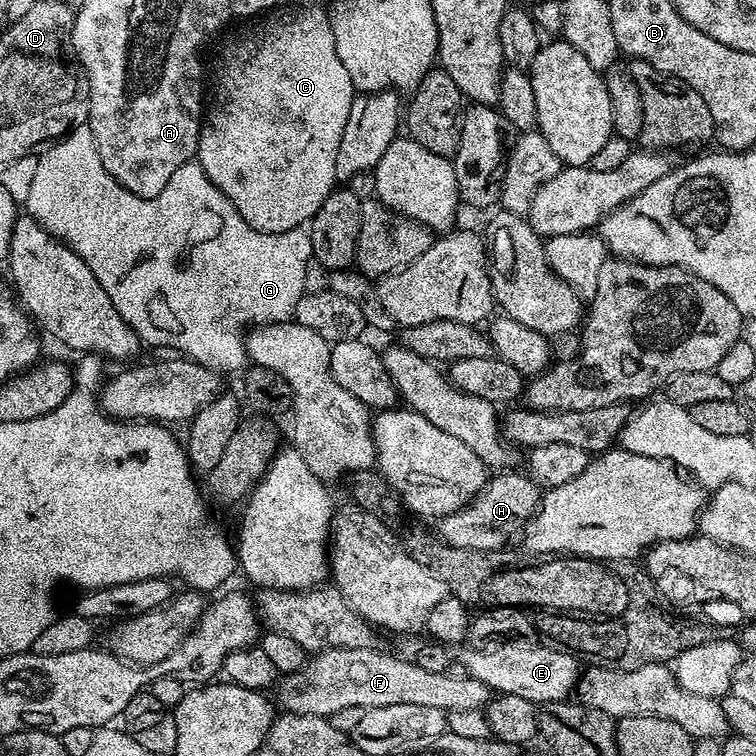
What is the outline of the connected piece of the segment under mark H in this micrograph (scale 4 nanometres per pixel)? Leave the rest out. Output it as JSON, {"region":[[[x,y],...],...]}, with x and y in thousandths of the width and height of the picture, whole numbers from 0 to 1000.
{"region":[[[661,622],[655,626],[622,665],[594,683],[581,684],[581,713],[595,724],[614,724],[627,729],[660,730],[673,724],[677,713],[692,705],[698,689],[714,669],[717,647],[692,623]]]}

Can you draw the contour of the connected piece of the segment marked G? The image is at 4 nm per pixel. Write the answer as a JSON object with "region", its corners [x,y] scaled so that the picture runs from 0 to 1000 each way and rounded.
{"region":[[[115,163],[101,165],[89,180],[60,194],[52,206],[53,213],[49,214],[48,224],[42,228],[42,239],[37,243],[36,284],[49,291],[67,312],[73,312],[83,323],[90,324],[93,331],[98,331],[98,336],[103,336],[103,341],[108,341],[108,347],[114,347],[114,352],[119,352],[119,357],[124,357],[124,368],[130,368],[135,384],[140,384],[146,399],[151,399],[151,410],[161,415],[164,425],[180,438],[181,444],[192,456],[208,455],[212,460],[229,460],[233,464],[229,467],[262,479],[274,487],[282,487],[292,495],[312,491],[316,493],[329,480],[325,437],[351,429],[374,429],[388,422],[394,399],[405,385],[402,374],[407,370],[407,349],[414,348],[413,321],[402,302],[390,302],[377,307],[336,304],[336,299],[331,299],[325,288],[315,283],[304,262],[299,262],[299,257],[294,257],[294,251],[288,251],[288,246],[283,246],[278,235],[272,235],[265,217],[254,212],[238,220],[235,225],[230,225],[230,235],[225,235],[225,241],[220,241],[220,246],[206,259],[177,257],[159,245],[135,220],[135,209],[130,204],[122,172]]]}

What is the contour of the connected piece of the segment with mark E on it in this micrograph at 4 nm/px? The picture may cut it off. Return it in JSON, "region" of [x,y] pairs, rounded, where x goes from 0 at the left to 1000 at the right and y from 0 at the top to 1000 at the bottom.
{"region":[[[669,849],[655,854],[619,854],[607,865],[618,893],[632,897],[652,917],[696,923],[709,933],[751,926],[763,914],[770,878],[751,861],[724,858],[713,849]]]}

